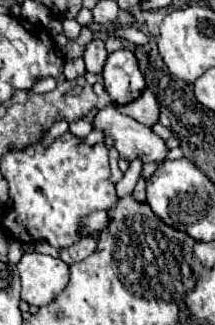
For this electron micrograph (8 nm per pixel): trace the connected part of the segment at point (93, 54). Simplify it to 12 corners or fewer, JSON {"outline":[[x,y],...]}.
{"outline":[[92,39],[84,53],[86,71],[100,75],[108,51]]}

